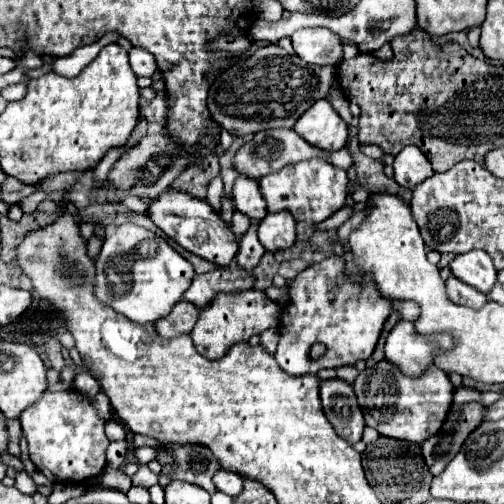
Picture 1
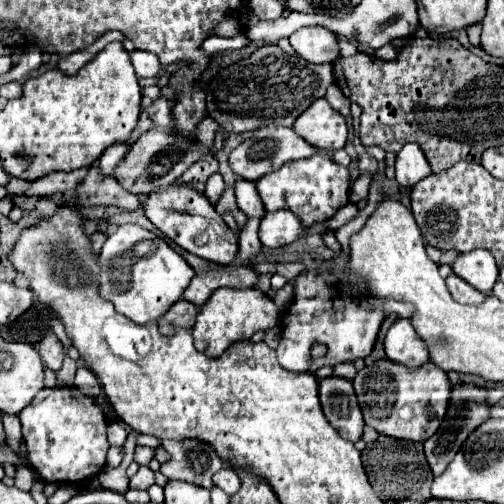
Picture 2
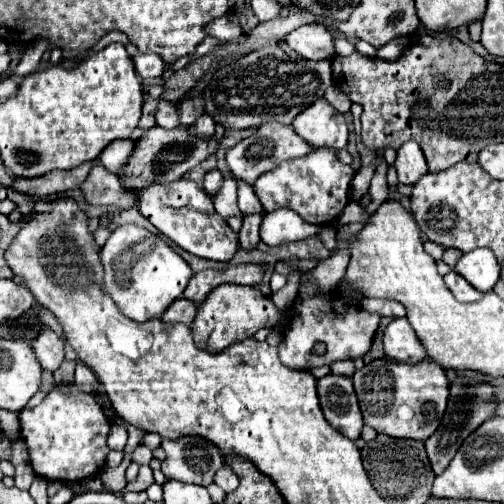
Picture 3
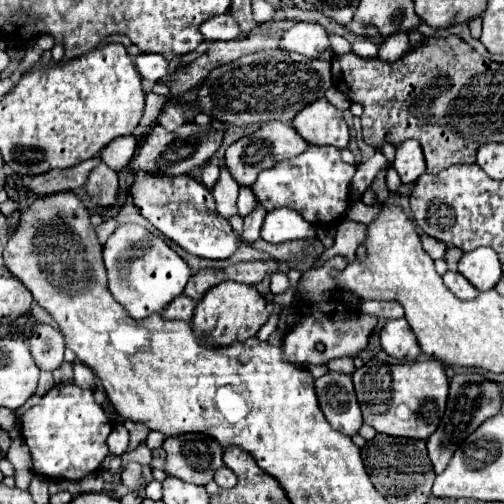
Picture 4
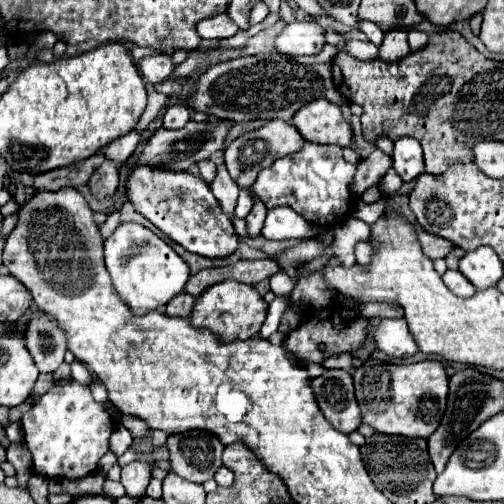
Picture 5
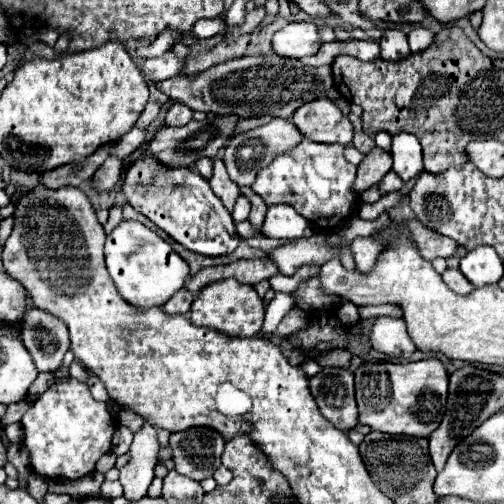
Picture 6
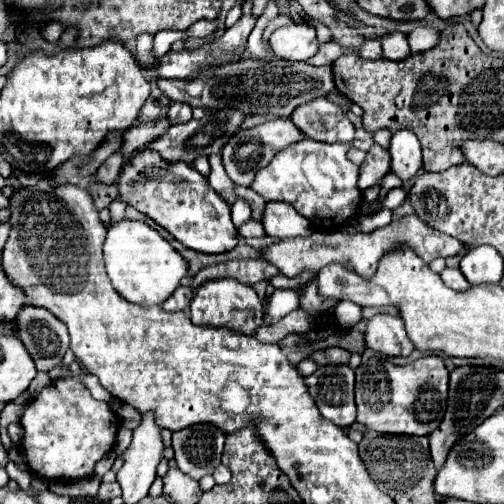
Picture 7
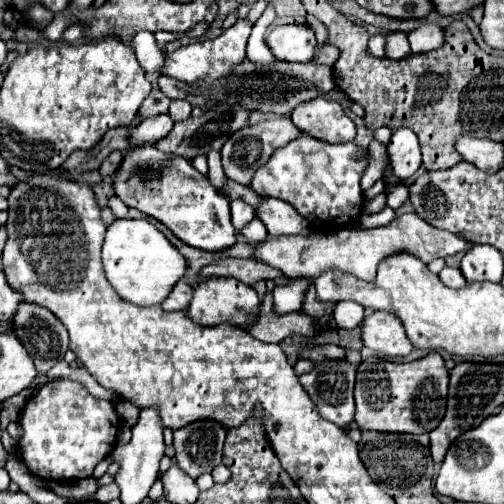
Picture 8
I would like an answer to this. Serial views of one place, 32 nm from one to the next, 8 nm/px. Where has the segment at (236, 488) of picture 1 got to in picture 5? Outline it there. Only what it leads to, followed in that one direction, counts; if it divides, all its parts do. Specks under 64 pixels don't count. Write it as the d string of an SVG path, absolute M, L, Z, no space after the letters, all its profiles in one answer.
M220 466L220 468L216 470L216 474L214 474L214 480L218 482L218 486L230 486L232 480L234 480L234 474L232 474L232 470L228 470L226 466Z

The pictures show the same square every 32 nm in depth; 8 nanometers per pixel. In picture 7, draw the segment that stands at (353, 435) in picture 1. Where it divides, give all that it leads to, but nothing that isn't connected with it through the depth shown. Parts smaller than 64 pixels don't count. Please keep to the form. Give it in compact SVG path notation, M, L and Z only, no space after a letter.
M340 364L340 366L318 366L318 370L310 376L304 376L304 384L312 396L312 400L316 402L320 414L334 422L340 428L348 428L354 420L356 420L356 404L354 404L354 368L350 368L348 364Z

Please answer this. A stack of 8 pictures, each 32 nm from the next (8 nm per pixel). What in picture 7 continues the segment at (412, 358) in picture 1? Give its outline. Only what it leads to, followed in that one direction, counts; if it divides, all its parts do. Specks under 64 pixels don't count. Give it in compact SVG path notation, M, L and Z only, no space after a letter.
M374 314L364 332L366 346L384 356L408 356L414 344L408 340L404 322L392 314Z

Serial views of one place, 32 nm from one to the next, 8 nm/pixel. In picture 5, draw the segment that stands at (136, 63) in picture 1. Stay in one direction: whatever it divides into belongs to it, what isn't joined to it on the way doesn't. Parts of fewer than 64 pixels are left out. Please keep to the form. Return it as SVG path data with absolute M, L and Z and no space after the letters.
M170 54L148 56L148 58L142 58L142 60L140 60L140 72L142 72L142 76L144 76L148 82L152 82L152 84L170 78L174 70L176 70L176 66L174 66Z

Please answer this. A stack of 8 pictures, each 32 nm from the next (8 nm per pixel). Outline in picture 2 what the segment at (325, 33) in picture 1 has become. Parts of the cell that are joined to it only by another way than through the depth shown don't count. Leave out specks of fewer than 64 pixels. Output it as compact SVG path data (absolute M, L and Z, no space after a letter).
M324 26L300 28L288 40L296 50L296 54L306 62L314 62L314 64L334 62L340 56L334 32L330 32Z

